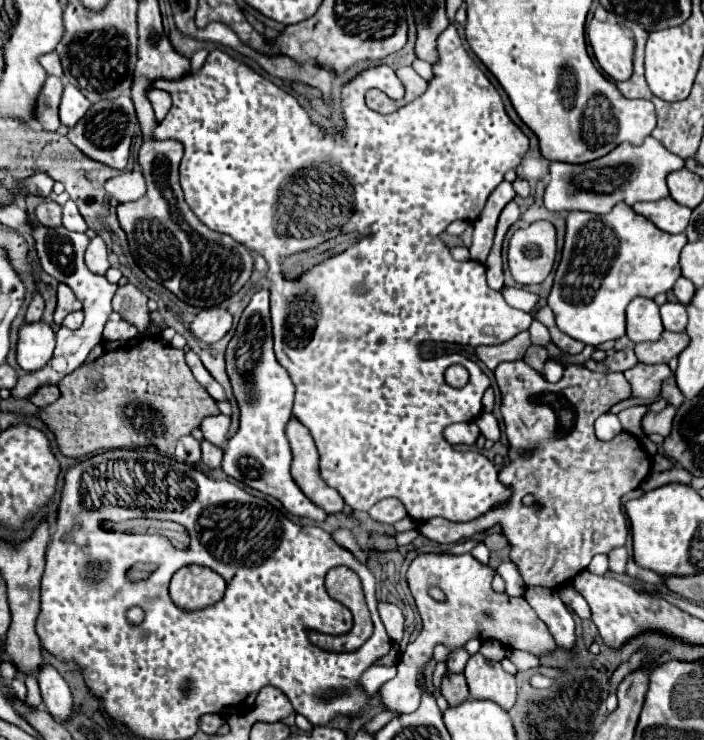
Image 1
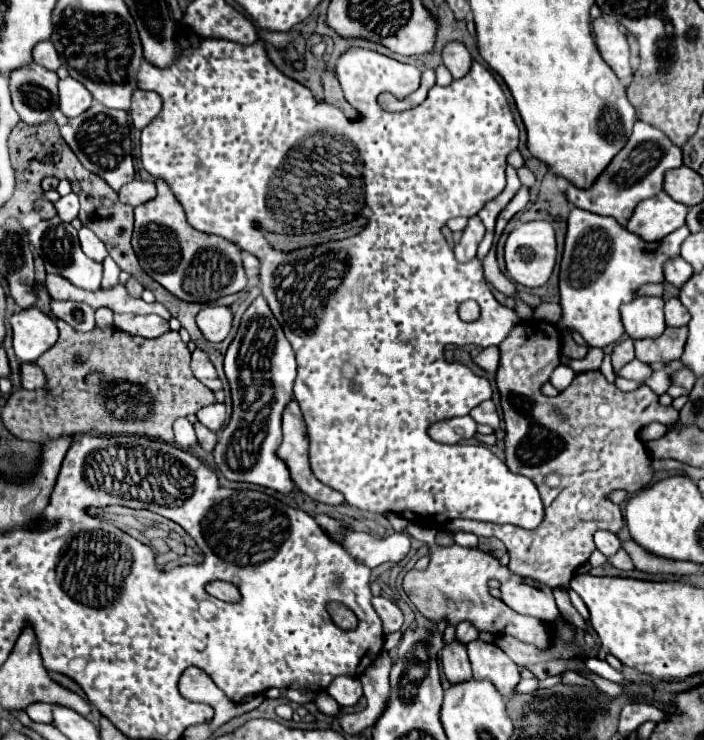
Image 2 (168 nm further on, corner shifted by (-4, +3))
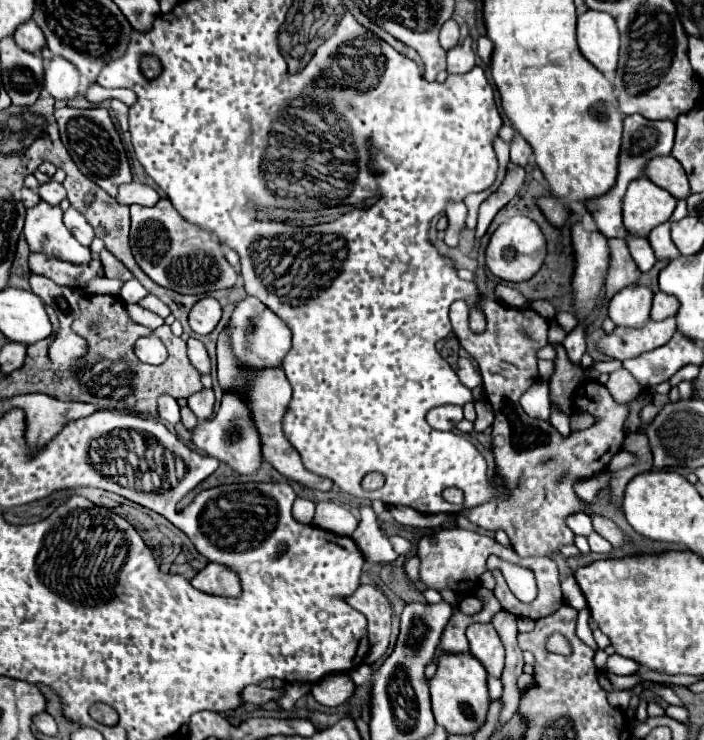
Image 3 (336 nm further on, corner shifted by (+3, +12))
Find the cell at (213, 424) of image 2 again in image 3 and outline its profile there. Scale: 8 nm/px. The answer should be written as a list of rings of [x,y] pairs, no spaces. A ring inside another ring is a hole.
[[[203,388],[201,392],[189,396],[189,408],[193,410],[193,414],[195,414],[199,420],[211,418],[211,414],[213,414],[213,404],[215,404],[213,390]]]

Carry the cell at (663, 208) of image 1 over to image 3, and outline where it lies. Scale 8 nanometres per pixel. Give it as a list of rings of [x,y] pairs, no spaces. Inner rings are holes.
[[[649,178],[629,184],[623,198],[623,224],[633,236],[647,236],[655,226],[667,222],[677,200]]]

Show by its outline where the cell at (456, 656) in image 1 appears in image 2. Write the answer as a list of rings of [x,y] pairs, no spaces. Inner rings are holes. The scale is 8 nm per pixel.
[[[462,621],[456,627],[456,637],[460,637],[460,641],[468,643],[468,641],[474,641],[478,637],[478,631],[476,631],[476,627],[470,621]]]

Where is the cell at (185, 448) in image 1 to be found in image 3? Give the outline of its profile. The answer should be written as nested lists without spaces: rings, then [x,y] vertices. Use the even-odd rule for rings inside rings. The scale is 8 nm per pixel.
[[[161,396],[161,398],[159,398],[159,416],[161,416],[163,422],[175,426],[175,424],[181,420],[177,400],[171,398],[171,396]]]

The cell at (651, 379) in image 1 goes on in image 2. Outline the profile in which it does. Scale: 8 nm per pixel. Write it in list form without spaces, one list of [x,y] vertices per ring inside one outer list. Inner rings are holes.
[[[638,359],[626,363],[622,369],[614,371],[618,377],[624,377],[624,379],[634,379],[638,383],[644,383],[648,379],[648,375],[652,373],[652,369],[646,365],[646,363],[640,363]]]

